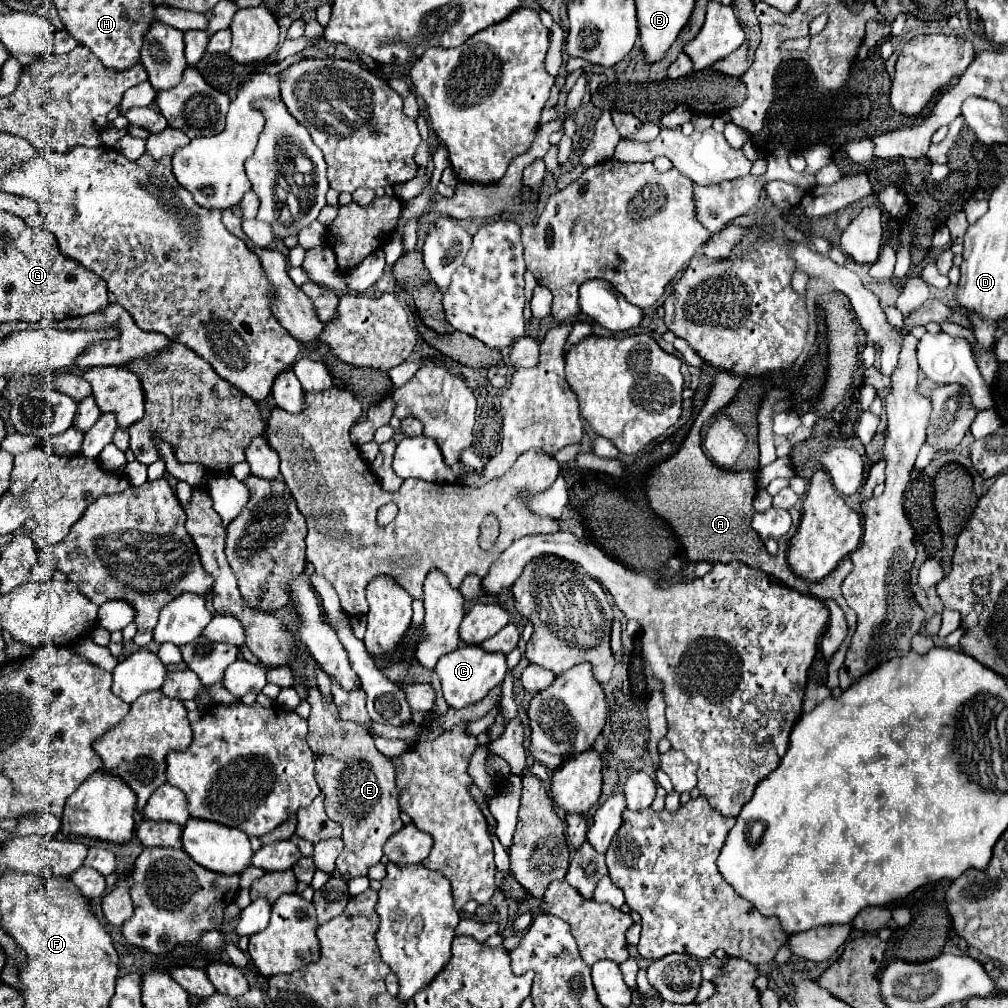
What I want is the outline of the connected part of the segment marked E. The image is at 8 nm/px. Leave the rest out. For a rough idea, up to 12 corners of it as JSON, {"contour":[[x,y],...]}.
{"contour":[[307,689],[307,743],[337,871],[363,877],[403,827],[393,763]]}

